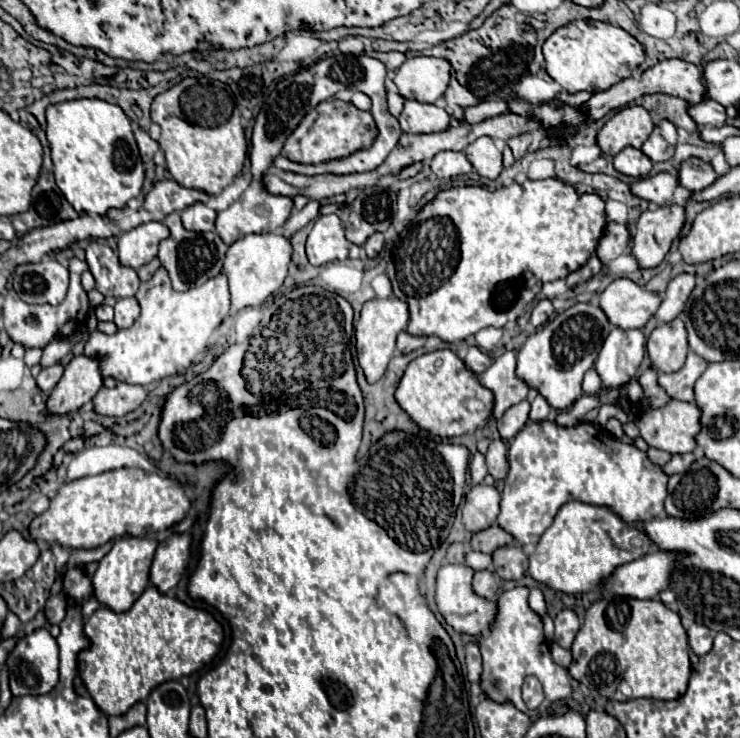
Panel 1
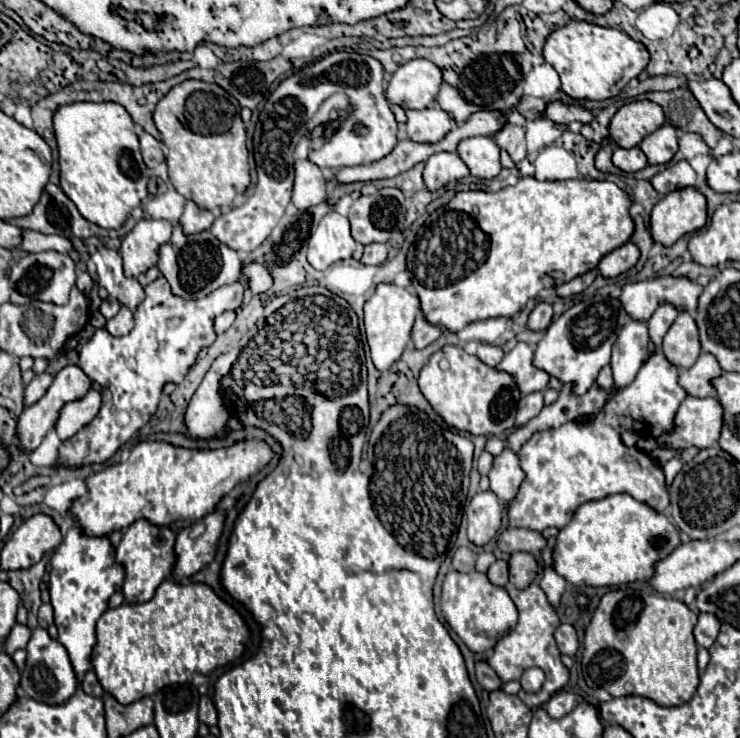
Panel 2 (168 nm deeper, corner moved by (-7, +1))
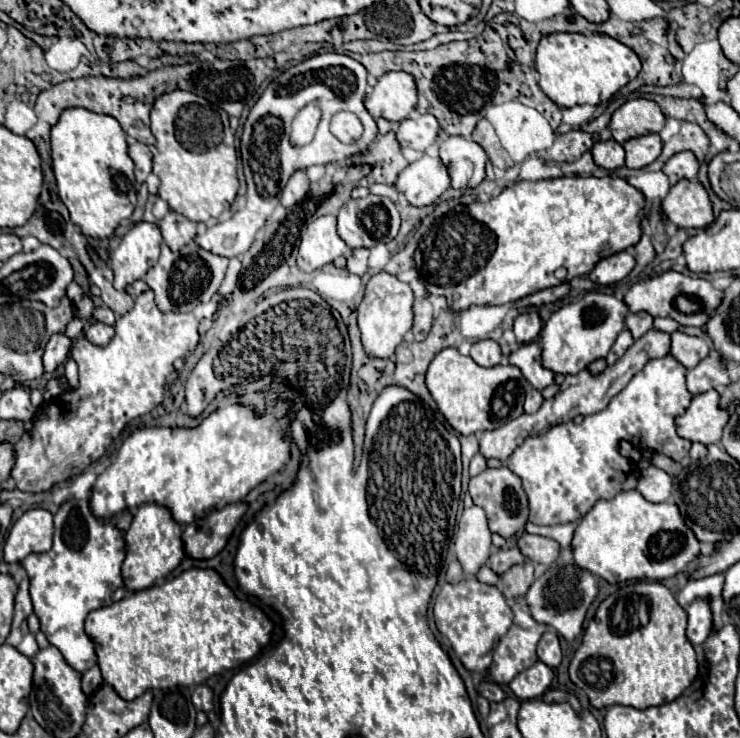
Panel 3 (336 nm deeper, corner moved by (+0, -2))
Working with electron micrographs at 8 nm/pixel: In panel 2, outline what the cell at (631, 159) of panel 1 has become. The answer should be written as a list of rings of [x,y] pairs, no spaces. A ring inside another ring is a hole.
[[[617,147],[615,153],[613,153],[613,165],[619,167],[621,171],[635,173],[635,171],[645,169],[649,163],[647,163],[645,153],[643,153],[639,147],[631,147],[631,149],[621,149],[621,147]]]

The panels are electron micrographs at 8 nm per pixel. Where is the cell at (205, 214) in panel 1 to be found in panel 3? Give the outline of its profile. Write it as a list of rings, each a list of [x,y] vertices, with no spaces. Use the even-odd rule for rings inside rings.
[[[168,212],[160,224],[158,224],[164,242],[168,244],[168,248],[172,252],[178,252],[180,248],[184,248],[186,244],[190,244],[196,236],[196,224],[186,220],[184,216],[176,214],[176,212]]]

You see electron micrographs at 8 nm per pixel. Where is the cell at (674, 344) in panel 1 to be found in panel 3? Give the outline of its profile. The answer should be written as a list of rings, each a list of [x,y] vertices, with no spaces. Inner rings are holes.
[[[684,332],[672,334],[672,350],[670,354],[686,368],[694,368],[700,360],[704,360],[710,354],[710,344],[702,338],[688,336]]]

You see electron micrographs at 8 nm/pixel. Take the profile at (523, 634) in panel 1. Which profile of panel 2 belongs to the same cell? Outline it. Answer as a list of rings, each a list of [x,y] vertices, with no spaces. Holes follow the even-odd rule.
[[[533,581],[525,589],[513,589],[511,587],[509,595],[511,595],[513,603],[519,609],[519,623],[509,635],[505,635],[505,637],[501,637],[501,641],[497,641],[491,655],[487,657],[487,663],[495,669],[495,673],[499,675],[501,681],[519,681],[525,669],[541,667],[545,671],[545,677],[547,677],[543,689],[539,693],[535,693],[535,695],[529,695],[525,691],[517,693],[519,699],[525,701],[525,705],[529,705],[529,709],[539,709],[557,691],[561,691],[569,683],[569,669],[561,663],[561,653],[559,653],[555,637],[553,637],[553,633],[555,633],[555,629],[559,625],[559,619],[557,619],[557,613],[547,603],[547,597],[545,597],[545,593],[543,593],[543,589],[539,587],[537,581]]]

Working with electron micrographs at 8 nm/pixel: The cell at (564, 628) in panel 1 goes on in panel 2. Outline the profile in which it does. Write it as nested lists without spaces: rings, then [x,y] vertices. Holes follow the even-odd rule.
[[[561,623],[555,631],[555,639],[557,639],[557,647],[561,653],[565,655],[575,655],[579,649],[579,639],[577,639],[577,631],[571,623]]]

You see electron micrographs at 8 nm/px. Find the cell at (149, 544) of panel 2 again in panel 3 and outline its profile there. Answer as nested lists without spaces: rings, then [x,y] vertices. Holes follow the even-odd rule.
[[[142,504],[136,510],[132,524],[126,532],[128,554],[122,564],[122,578],[128,590],[144,590],[152,586],[156,580],[168,576],[186,556],[182,548],[182,526],[170,516],[170,508],[162,508],[160,504]]]

